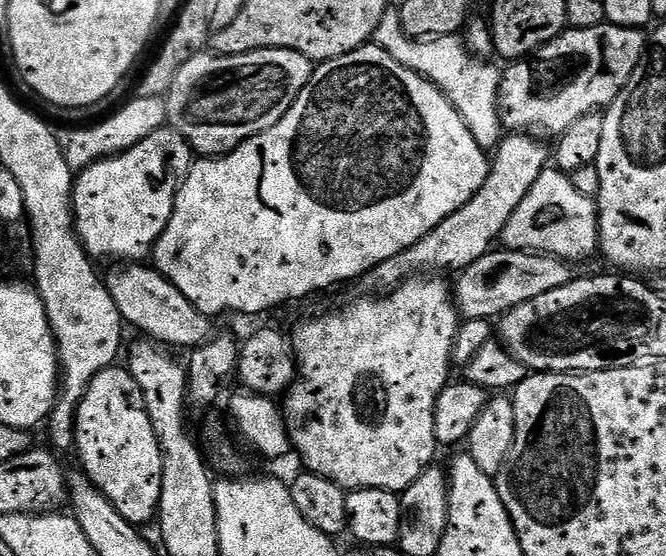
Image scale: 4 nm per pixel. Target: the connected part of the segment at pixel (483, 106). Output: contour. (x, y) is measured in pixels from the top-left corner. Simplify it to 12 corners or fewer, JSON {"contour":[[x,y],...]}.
{"contour":[[400,13],[374,42],[458,110],[478,146],[502,139],[499,67],[459,35],[408,36]]}

